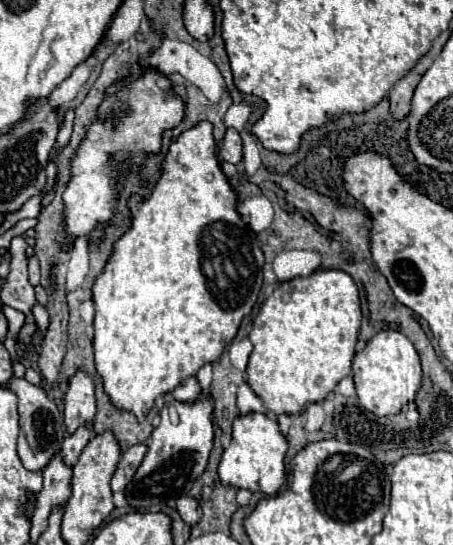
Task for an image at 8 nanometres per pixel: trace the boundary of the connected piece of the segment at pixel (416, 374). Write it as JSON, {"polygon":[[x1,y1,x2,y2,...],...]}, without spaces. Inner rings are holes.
{"polygon":[[398,330,378,332,366,344,366,348,354,356,352,374,360,406,368,412,374,412,376,416,398,414,406,402,414,400,422,382,418,352,414,344,410,344,410,340,406,340,406,336,402,336]]}

